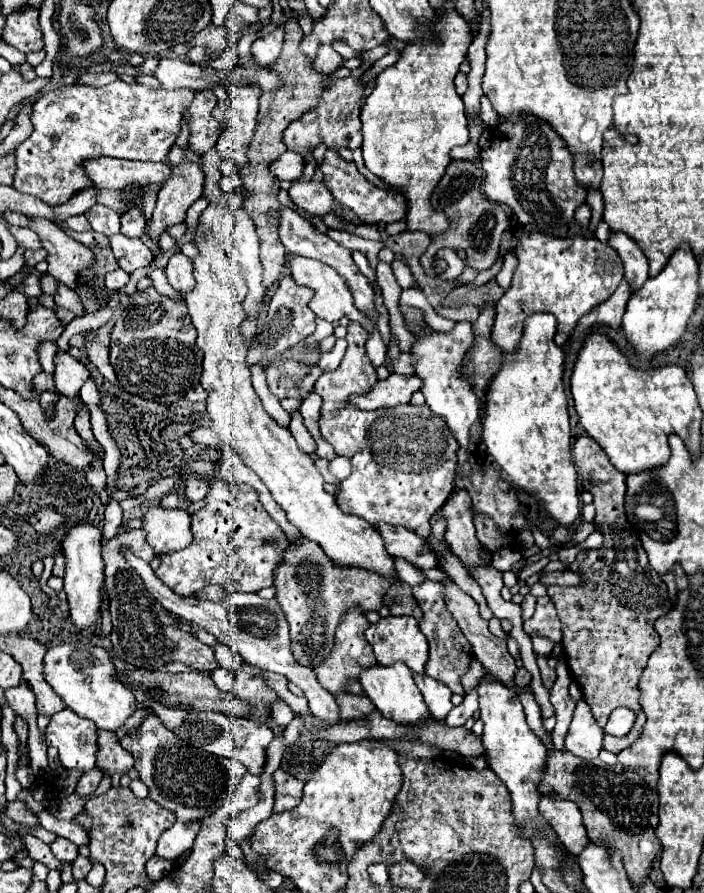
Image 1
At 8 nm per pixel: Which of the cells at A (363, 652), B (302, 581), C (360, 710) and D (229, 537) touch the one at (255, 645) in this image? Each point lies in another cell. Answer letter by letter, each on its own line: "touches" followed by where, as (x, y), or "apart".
A: touches (321, 684)
B: touches (289, 637)
C: touches (338, 707)
D: touches (168, 586)

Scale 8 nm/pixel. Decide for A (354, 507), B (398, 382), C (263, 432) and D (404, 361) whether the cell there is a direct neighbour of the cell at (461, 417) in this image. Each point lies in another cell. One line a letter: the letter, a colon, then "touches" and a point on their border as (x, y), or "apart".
A: touches (451, 434)
B: touches (420, 379)
C: apart
D: touches (413, 362)

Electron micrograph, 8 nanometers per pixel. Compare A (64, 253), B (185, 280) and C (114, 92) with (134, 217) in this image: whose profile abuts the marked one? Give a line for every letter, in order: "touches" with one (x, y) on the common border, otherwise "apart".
A: apart
B: apart
C: apart

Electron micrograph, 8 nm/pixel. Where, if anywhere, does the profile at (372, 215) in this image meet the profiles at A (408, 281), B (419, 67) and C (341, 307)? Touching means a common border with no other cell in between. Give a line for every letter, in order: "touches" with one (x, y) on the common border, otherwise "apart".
A: apart
B: touches (404, 199)
C: apart

